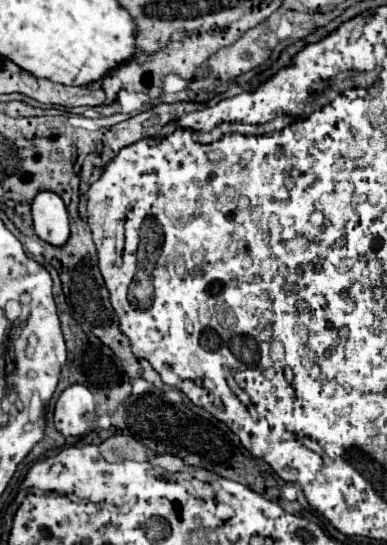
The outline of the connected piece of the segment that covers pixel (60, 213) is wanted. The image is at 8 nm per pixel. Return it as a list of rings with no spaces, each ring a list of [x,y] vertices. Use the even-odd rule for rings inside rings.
[[[39,192],[31,204],[35,232],[47,244],[59,248],[69,240],[69,214],[63,200],[53,192]]]

